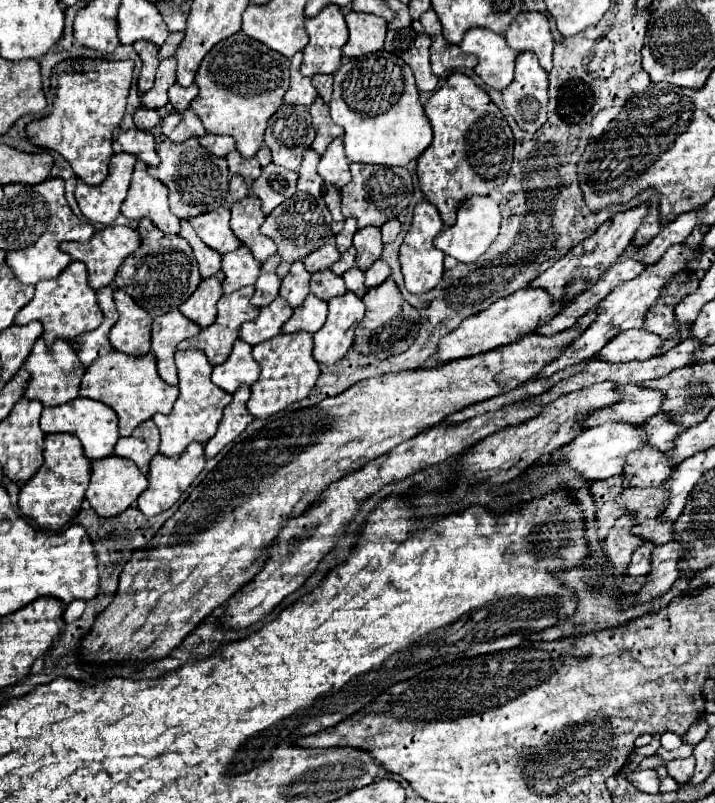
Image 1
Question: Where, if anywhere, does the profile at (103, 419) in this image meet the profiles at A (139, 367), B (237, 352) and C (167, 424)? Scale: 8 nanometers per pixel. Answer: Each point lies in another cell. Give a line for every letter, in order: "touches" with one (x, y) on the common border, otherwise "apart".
A: touches (109, 407)
B: apart
C: apart

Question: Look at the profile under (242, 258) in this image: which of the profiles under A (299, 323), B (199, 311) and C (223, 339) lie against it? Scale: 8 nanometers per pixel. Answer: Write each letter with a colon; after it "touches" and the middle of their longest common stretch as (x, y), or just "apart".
A: apart
B: touches (222, 281)
C: touches (238, 289)

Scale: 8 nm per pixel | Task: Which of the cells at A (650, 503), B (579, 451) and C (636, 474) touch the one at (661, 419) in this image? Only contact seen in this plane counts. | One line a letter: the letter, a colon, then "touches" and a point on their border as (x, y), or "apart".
A: apart
B: touches (646, 434)
C: touches (657, 448)

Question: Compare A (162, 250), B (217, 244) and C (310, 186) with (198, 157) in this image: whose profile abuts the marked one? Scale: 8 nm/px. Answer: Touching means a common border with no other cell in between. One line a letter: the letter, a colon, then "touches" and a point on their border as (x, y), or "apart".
A: apart
B: touches (208, 211)
C: apart

